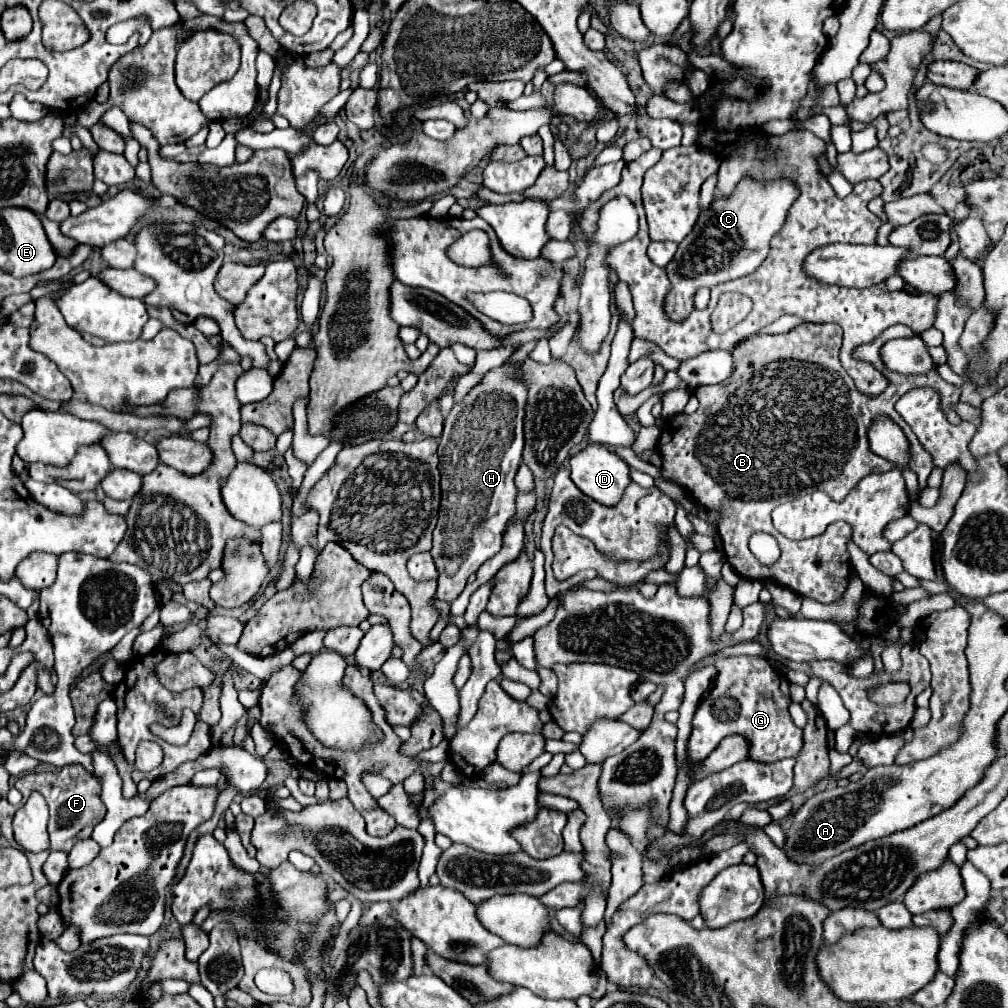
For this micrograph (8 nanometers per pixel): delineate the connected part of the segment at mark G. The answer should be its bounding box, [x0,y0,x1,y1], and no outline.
[688,656,802,762]

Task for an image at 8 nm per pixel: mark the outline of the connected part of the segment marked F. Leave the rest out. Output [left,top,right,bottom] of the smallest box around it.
[14,766,106,852]

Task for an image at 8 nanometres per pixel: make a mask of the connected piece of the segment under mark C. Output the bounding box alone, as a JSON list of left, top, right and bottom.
[664,178,798,322]

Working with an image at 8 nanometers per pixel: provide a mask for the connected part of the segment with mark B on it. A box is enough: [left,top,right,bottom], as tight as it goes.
[660,324,962,604]

